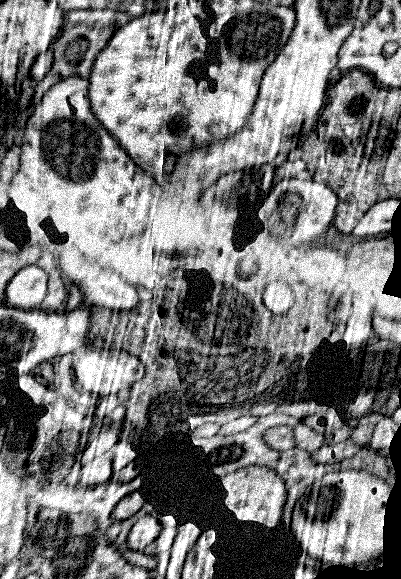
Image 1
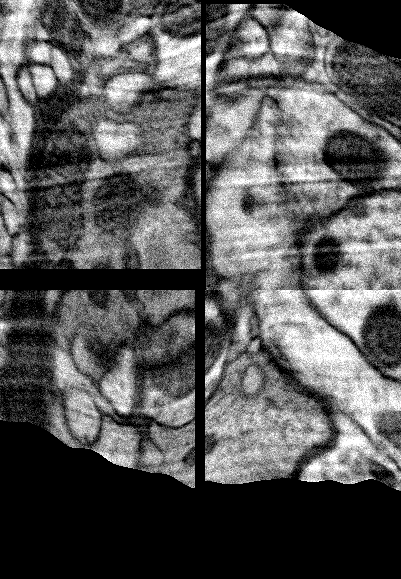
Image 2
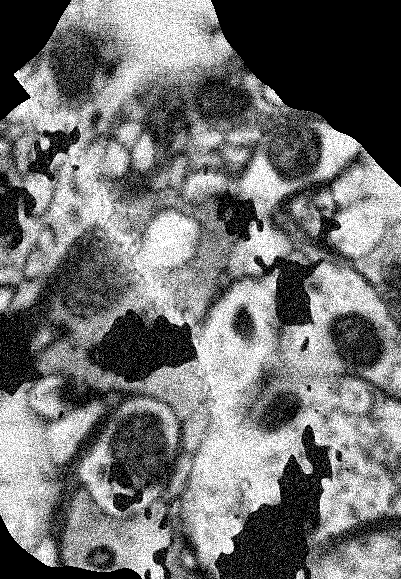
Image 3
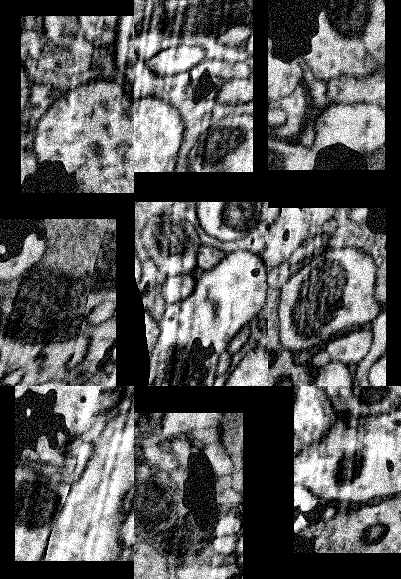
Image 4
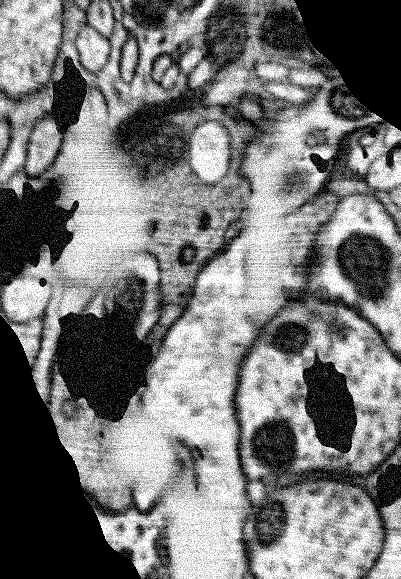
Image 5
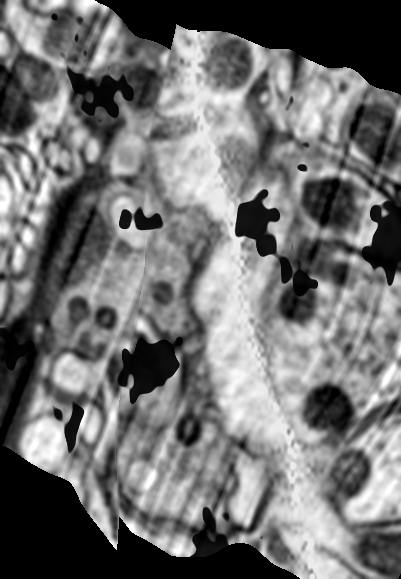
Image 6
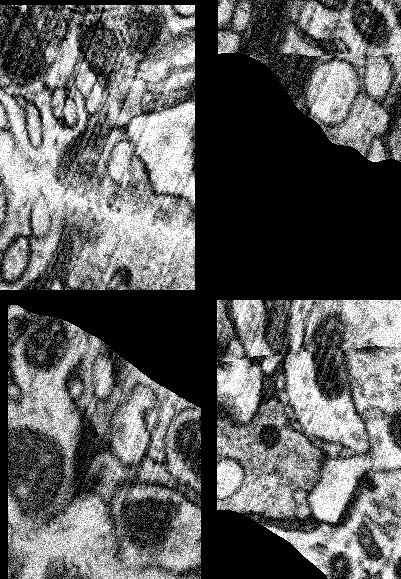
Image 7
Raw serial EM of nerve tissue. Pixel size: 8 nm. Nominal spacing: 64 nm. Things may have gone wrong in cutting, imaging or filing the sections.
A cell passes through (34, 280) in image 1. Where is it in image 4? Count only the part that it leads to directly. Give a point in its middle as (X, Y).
(275, 119)

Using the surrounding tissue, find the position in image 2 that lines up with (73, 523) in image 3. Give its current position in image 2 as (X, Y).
(158, 448)

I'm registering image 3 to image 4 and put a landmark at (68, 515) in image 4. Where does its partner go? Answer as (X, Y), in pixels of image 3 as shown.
(234, 525)

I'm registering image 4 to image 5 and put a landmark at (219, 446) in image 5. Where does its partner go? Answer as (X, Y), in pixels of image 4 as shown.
(92, 488)

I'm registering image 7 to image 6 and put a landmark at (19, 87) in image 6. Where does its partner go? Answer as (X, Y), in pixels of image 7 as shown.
(32, 30)

